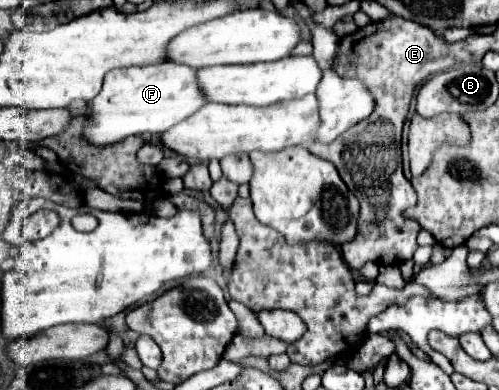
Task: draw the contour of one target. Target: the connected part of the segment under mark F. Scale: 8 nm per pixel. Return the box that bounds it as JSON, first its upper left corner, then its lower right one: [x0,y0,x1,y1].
[85,62,205,146]

